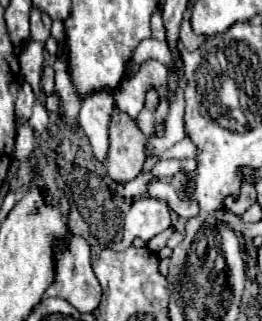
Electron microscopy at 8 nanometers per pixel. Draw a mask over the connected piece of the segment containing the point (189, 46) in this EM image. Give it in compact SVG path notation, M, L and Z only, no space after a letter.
M184 20L182 22L182 26L180 26L180 44L182 44L182 48L184 50L188 50L188 52L192 52L192 50L196 50L196 48L200 48L202 44L204 44L204 36L196 36L194 32L192 32L192 28L190 28L190 22L188 20Z

